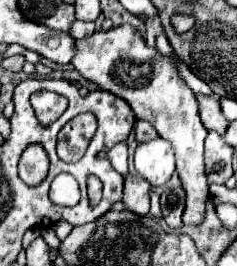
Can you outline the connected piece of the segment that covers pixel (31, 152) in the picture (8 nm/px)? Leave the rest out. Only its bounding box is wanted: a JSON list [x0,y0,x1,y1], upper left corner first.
[18,144,49,186]

